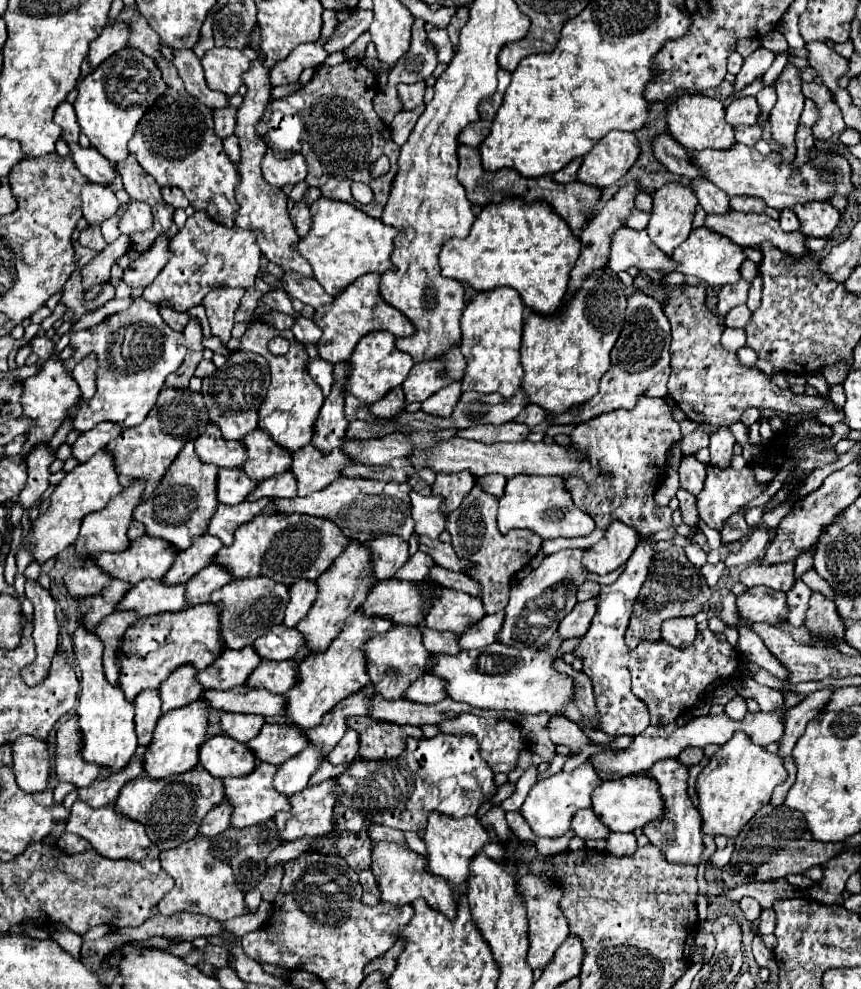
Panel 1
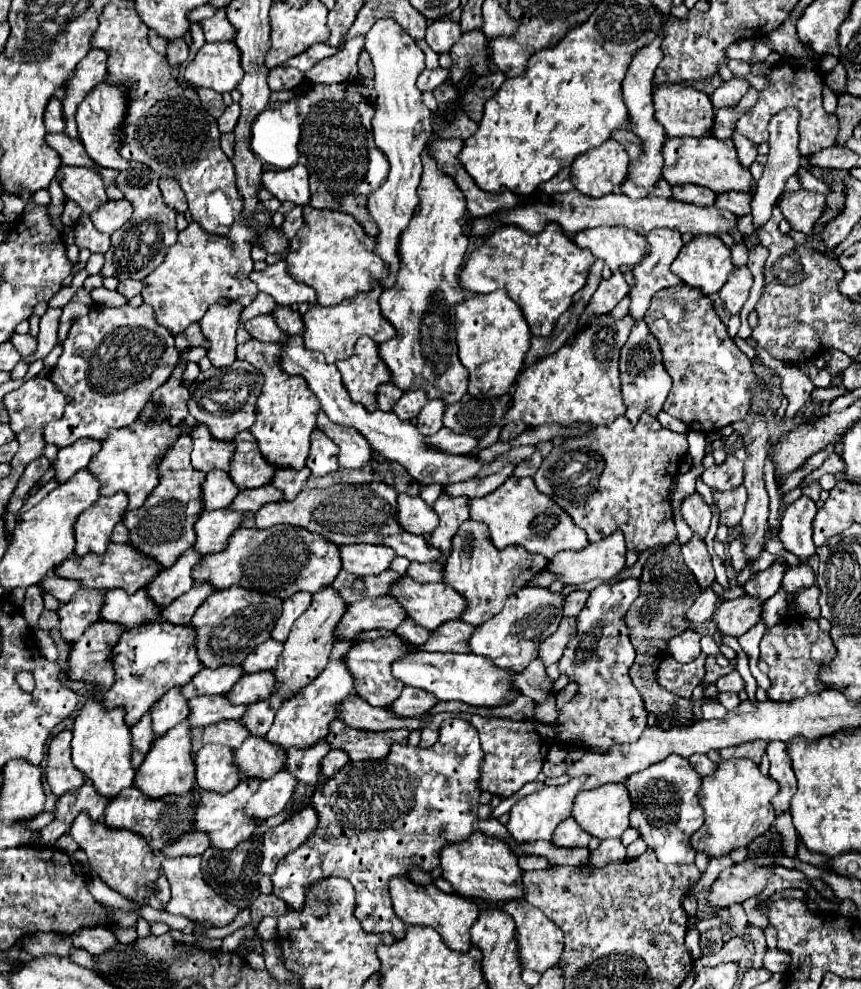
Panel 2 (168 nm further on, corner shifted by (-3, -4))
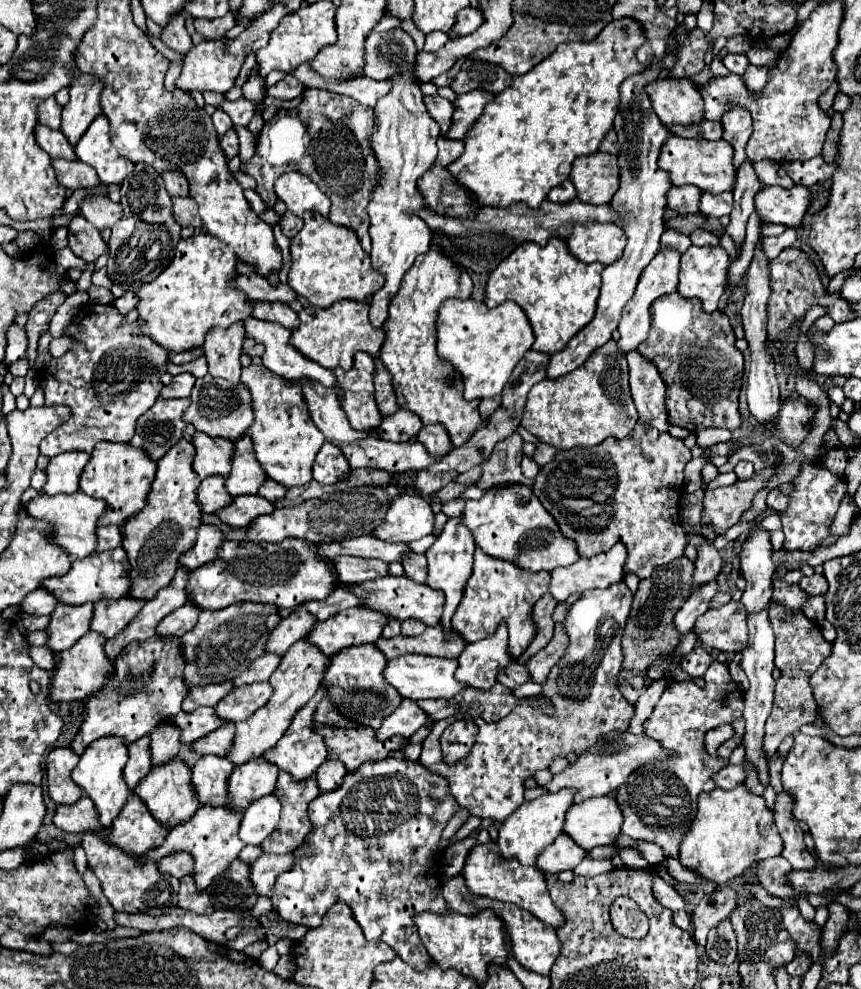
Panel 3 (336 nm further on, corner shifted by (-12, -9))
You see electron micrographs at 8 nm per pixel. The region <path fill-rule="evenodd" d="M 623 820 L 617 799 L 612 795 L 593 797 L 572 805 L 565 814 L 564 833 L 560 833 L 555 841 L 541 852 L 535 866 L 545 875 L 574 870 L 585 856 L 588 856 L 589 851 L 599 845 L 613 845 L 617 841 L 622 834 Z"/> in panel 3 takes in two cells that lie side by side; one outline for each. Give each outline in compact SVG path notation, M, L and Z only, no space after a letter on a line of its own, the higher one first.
M612 795L586 799L565 814L564 832L589 852L599 845L613 845L622 834L624 817Z
M564 832L560 833L555 841L541 852L535 866L545 875L555 875L568 869L574 870L585 856L588 856L588 852L574 843L570 835Z

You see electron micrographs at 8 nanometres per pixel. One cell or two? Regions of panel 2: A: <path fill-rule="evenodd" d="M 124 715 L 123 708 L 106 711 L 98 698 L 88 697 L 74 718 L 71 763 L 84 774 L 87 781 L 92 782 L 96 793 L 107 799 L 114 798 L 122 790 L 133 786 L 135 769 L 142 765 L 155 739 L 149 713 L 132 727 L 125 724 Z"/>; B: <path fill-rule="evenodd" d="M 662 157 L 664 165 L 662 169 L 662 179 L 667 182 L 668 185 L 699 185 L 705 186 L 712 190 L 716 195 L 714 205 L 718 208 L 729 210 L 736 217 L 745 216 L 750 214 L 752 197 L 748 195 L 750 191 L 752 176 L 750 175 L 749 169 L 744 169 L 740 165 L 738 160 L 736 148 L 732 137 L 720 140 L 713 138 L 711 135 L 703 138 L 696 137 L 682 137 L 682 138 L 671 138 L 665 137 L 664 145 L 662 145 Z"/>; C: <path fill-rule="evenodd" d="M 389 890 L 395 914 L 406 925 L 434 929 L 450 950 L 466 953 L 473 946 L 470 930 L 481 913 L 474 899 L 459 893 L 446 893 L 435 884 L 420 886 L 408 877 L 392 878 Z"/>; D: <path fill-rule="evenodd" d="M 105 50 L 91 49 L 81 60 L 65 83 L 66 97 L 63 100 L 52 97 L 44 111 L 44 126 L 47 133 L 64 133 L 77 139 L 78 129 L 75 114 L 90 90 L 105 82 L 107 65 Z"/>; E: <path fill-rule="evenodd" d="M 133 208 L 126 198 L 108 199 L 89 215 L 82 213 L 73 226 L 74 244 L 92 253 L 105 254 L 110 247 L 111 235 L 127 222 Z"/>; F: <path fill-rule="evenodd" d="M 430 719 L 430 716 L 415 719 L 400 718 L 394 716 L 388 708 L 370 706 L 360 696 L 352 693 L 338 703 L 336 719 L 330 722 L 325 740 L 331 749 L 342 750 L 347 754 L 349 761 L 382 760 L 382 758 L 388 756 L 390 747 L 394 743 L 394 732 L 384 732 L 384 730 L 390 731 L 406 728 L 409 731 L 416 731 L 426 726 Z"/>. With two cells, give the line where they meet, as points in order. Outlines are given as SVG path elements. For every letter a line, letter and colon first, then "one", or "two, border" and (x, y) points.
A: two, border (130, 727), (129, 758), (134, 769)
B: two, border (747, 193), (745, 191), (725, 190), (717, 195)
C: one
D: two, border (61, 100), (62, 116), (64, 132)
E: two, border (89, 215), (91, 224), (97, 230), (110, 235)
F: two, border (336, 719), (338, 718), (351, 727), (383, 731)

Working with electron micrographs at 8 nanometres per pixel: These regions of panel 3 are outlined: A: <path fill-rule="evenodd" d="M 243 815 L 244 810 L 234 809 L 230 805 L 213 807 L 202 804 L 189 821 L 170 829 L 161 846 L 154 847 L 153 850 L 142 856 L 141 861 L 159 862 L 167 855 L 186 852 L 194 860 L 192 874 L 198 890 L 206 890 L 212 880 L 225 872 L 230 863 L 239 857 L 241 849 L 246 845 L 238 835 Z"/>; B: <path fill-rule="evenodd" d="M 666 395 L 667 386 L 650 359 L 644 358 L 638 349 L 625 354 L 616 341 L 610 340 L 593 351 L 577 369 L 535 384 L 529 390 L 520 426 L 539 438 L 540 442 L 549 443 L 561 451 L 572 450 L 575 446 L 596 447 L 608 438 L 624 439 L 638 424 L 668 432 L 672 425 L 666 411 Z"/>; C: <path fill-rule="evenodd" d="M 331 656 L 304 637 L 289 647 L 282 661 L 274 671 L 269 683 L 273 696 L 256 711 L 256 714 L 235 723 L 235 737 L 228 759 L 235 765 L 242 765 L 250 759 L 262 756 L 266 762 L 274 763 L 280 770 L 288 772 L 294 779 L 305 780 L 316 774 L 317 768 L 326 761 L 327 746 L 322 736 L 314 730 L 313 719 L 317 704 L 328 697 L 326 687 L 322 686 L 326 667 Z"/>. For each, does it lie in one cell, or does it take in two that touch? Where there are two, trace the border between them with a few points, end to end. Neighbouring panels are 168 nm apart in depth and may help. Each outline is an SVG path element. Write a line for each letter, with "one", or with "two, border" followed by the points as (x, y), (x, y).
A: one
B: two, border (626, 353), (629, 391), (637, 412), (638, 423)
C: two, border (321, 685), (315, 694), (292, 717), (283, 734), (262, 756)

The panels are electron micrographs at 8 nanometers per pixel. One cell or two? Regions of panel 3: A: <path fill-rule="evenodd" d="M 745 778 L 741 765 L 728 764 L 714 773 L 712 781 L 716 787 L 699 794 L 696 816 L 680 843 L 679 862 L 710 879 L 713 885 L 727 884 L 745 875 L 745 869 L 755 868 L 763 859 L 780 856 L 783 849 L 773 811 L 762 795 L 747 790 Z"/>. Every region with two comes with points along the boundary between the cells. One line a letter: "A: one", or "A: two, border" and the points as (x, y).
A: two, border (743, 783), (739, 782), (730, 789), (716, 786)

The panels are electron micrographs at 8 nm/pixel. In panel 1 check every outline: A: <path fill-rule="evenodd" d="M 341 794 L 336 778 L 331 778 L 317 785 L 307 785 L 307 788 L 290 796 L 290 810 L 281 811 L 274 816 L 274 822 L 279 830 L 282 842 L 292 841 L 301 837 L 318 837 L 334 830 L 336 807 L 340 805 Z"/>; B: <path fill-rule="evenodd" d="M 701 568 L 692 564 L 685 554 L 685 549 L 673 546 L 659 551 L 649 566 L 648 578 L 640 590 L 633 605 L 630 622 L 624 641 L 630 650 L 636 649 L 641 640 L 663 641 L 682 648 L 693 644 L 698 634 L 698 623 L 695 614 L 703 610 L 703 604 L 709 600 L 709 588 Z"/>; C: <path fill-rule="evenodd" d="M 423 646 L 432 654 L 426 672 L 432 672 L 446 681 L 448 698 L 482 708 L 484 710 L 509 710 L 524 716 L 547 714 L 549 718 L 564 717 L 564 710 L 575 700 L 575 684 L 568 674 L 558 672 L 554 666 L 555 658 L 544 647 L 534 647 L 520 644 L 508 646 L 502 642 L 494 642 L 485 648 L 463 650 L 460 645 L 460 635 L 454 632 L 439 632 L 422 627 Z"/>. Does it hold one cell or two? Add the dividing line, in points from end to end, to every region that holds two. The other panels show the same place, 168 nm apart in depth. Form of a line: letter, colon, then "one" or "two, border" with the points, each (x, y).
A: one
B: two, border (692, 617), (678, 616), (666, 619), (659, 626), (660, 638)
C: two, border (461, 649), (458, 653), (452, 655), (447, 653), (432, 654)

